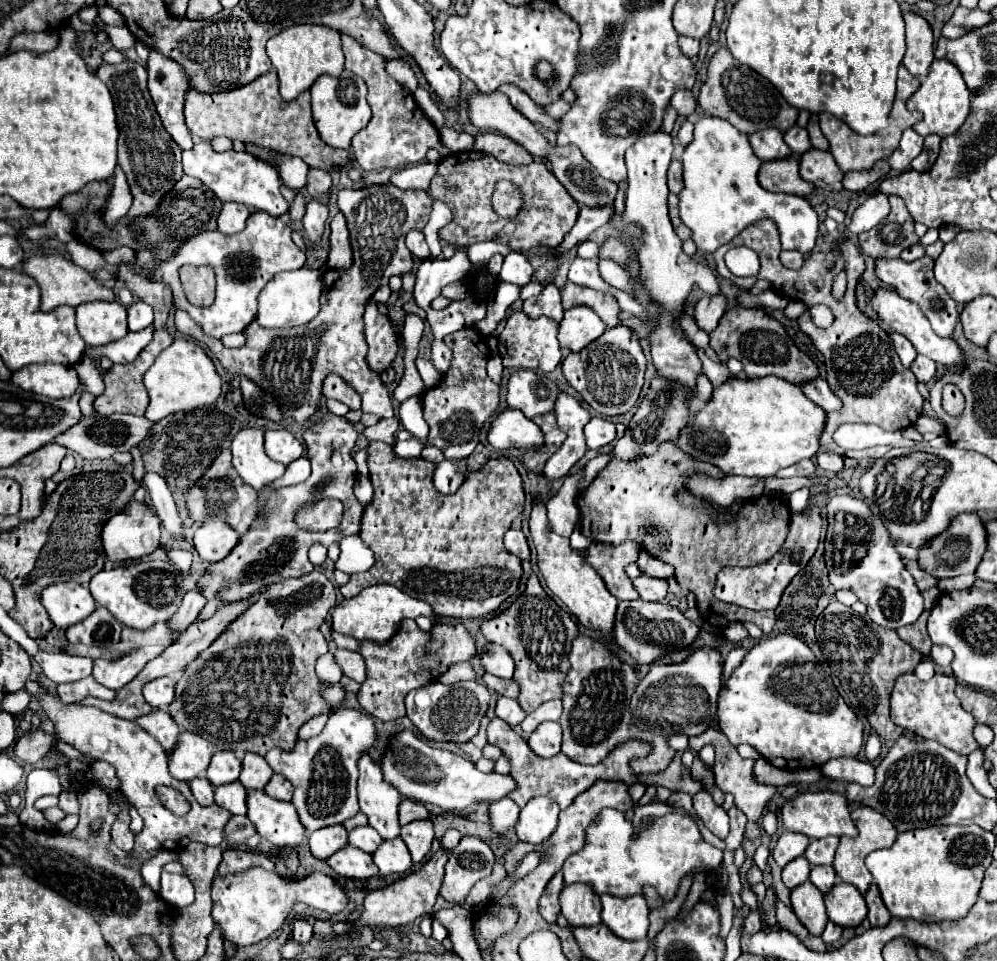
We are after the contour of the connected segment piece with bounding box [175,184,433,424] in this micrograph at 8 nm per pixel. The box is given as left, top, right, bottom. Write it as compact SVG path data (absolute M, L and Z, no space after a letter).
M373 184L363 190L341 190L337 206L345 214L347 228L351 232L353 266L339 272L327 270L323 274L325 288L321 296L321 312L315 320L311 320L311 324L303 324L303 328L271 330L253 320L245 328L247 342L241 348L225 348L221 340L203 334L199 324L195 324L187 312L175 312L175 326L181 334L205 344L227 372L247 376L251 382L259 384L263 392L271 392L275 400L279 400L283 414L297 424L307 424L319 410L323 380L331 372L343 376L343 380L351 386L361 386L361 400L367 402L367 414L377 414L379 418L395 414L387 388L381 384L379 374L367 364L363 312L365 304L379 286L387 284L387 280L395 274L401 276L403 272L413 270L413 258L405 246L405 236L409 230L425 228L431 216L433 200L425 194L425 190L399 190L391 184Z

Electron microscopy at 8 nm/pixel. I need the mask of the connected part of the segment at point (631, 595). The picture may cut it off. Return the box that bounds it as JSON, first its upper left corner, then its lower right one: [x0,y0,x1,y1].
[583,540,641,600]

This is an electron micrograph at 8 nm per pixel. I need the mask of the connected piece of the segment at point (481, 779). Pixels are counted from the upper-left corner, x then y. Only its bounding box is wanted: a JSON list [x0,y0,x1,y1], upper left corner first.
[381,730,515,812]

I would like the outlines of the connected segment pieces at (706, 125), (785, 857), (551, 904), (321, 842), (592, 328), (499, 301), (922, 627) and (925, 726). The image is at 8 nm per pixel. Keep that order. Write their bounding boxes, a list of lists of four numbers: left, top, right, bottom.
[[679,116,819,254],[771,832,809,868],[539,872,563,922],[309,824,347,860],[559,306,605,352],[477,281,519,336],[897,610,931,650],[891,672,981,754]]

